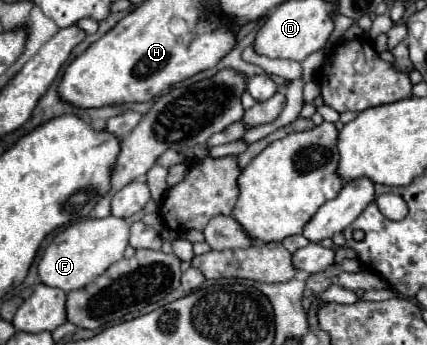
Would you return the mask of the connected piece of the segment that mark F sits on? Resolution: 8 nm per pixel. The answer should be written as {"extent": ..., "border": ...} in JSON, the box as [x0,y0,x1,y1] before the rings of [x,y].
{"extent":[37,199,158,293],"border":[[[151,199],[146,206],[130,218],[105,217],[105,219],[85,219],[69,225],[61,233],[53,237],[53,241],[43,251],[43,257],[37,265],[39,279],[47,287],[57,287],[65,293],[81,289],[89,285],[93,279],[97,279],[103,271],[107,271],[113,263],[123,259],[123,251],[129,241],[129,227],[140,221],[146,213],[157,212],[158,205]]]}

